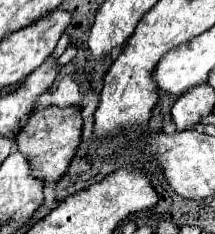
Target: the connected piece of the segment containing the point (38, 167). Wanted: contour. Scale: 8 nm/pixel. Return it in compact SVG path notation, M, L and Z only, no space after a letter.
M47 106L29 118L25 128L19 130L21 134L17 134L17 144L19 144L19 152L23 152L29 158L31 172L35 178L53 182L67 172L75 148L79 146L81 128L83 128L83 116L81 116L81 108L77 106L69 106L69 108Z

